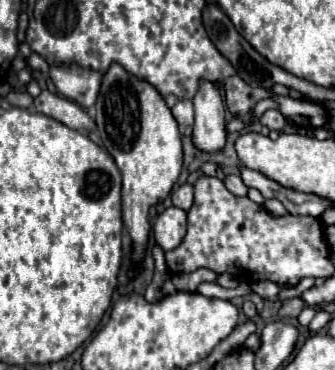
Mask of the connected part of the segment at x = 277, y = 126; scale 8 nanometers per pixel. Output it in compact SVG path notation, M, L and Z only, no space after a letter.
M266 110L260 118L260 124L270 128L270 130L276 130L276 132L282 132L284 126L286 126L286 118L278 112L278 110Z

